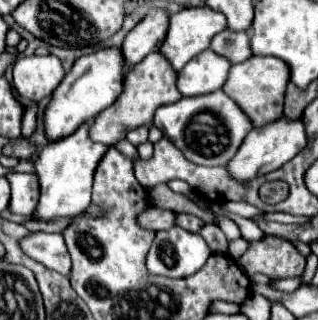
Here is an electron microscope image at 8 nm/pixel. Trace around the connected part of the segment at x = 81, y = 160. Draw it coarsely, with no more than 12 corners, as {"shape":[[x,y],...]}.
{"shape":[[74,134],[38,154],[34,218],[76,216],[108,146]]}

